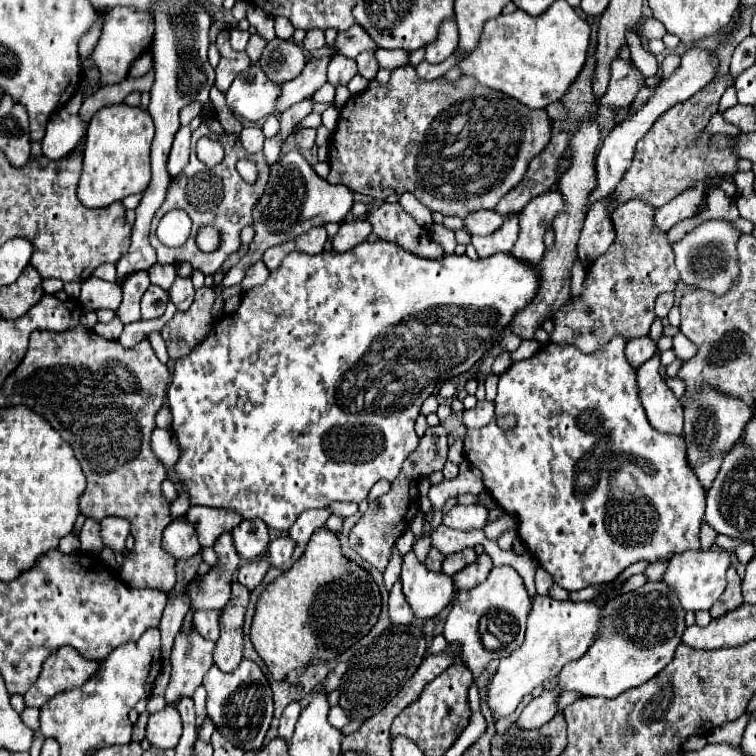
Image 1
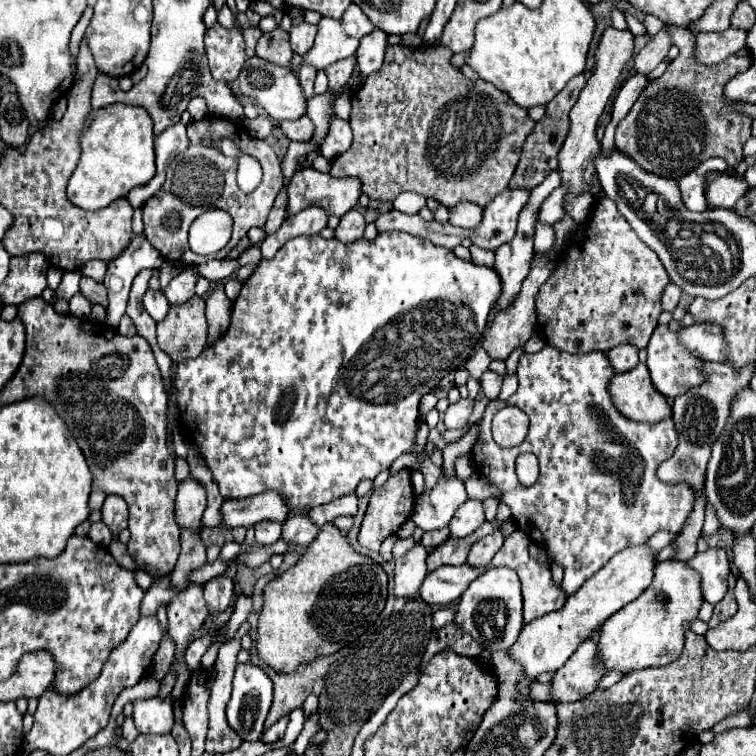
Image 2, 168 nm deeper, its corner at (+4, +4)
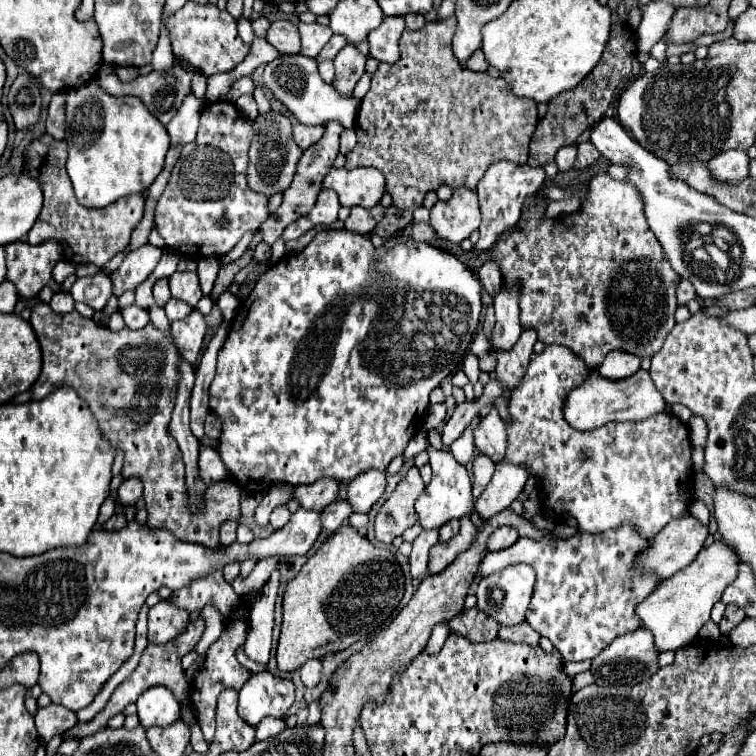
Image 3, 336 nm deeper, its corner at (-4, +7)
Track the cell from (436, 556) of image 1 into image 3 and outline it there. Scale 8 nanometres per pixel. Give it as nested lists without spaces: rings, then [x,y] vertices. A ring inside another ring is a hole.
[[[453,519],[453,521],[449,521],[447,525],[443,525],[443,527],[439,529],[439,539],[441,539],[441,541],[447,541],[447,539],[455,537],[457,533],[459,533],[459,519]]]

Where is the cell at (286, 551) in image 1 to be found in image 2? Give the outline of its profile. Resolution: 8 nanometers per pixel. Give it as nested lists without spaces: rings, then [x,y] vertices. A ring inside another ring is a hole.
[[[291,514],[283,522],[281,540],[291,546],[309,546],[313,542],[313,538],[317,536],[317,532],[319,532],[319,528],[315,524],[311,524],[311,520],[307,520],[307,516]]]

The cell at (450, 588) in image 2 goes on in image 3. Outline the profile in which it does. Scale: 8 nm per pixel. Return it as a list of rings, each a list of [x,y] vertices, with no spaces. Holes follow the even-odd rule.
[[[623,523],[617,529],[609,529],[595,535],[579,531],[569,539],[557,539],[551,533],[545,533],[543,539],[519,537],[511,547],[501,551],[491,551],[485,555],[485,559],[481,561],[481,577],[487,577],[487,573],[499,571],[513,563],[527,563],[535,567],[537,583],[525,619],[541,637],[551,639],[551,643],[559,649],[565,661],[585,661],[585,659],[595,659],[615,637],[637,631],[641,627],[635,609],[643,599],[647,599],[659,587],[661,581],[655,573],[633,571],[631,565],[649,545],[651,539],[637,533],[637,529],[631,523]]]

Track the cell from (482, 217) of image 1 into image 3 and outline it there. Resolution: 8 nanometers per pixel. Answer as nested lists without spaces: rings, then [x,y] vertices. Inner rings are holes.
[[[469,187],[453,189],[449,201],[437,201],[431,209],[429,225],[435,229],[437,237],[451,243],[461,243],[475,229],[479,229],[481,213],[477,203],[477,191]]]

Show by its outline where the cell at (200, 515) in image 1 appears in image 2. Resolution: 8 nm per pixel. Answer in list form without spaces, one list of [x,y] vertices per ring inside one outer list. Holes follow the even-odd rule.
[[[265,492],[247,500],[225,500],[221,506],[221,526],[225,528],[251,528],[263,520],[283,522],[285,518],[287,508],[283,508],[283,500],[279,500],[275,492]]]

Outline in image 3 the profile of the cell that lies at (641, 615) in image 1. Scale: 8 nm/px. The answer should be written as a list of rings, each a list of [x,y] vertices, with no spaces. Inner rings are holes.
[[[719,539],[709,547],[703,547],[691,565],[675,573],[675,577],[663,581],[657,591],[639,605],[637,613],[643,619],[643,627],[651,629],[659,651],[681,649],[697,637],[699,629],[709,621],[711,609],[721,599],[725,587],[737,579],[739,563],[739,555],[725,539]]]

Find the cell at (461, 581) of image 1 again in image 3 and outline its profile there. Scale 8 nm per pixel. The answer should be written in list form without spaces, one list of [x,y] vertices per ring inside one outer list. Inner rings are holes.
[[[499,527],[487,541],[489,551],[499,551],[499,549],[507,549],[509,545],[513,545],[519,539],[517,529],[513,527]]]

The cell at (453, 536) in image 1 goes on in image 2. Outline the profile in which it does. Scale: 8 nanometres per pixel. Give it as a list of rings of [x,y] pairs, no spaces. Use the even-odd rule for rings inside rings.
[[[467,500],[459,512],[455,512],[453,520],[449,522],[449,536],[451,538],[465,538],[473,534],[485,522],[481,500]]]

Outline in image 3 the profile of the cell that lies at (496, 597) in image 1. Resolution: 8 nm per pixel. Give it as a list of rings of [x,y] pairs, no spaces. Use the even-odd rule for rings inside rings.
[[[525,563],[509,565],[481,579],[475,593],[477,607],[483,609],[485,613],[491,613],[491,617],[495,617],[501,625],[519,625],[525,619],[525,611],[533,597],[533,587],[535,587],[535,569],[531,565]]]

